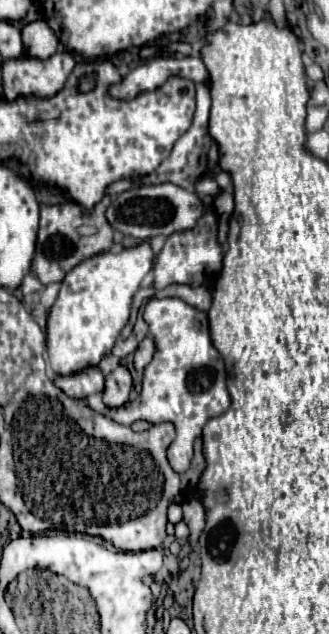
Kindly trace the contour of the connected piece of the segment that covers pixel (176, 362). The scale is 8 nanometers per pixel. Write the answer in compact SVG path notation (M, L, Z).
M150 298L144 306L144 320L156 342L156 354L144 368L142 392L134 402L120 408L106 408L106 416L124 426L136 420L148 420L152 424L172 422L176 426L176 440L168 448L168 462L176 472L186 472L192 460L192 444L206 420L230 408L224 362L212 346L206 312L188 306L184 300Z

